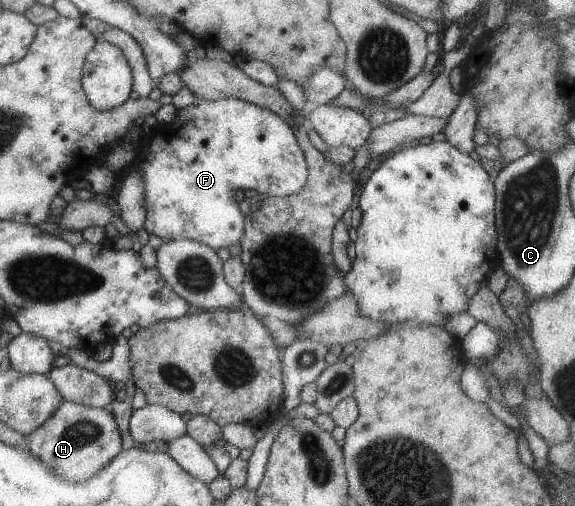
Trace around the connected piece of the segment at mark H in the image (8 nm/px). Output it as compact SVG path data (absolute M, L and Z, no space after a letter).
M62 400L52 412L52 415L28 433L25 439L26 449L32 455L44 461L43 464L53 470L60 479L69 482L83 482L90 479L90 476L121 452L118 427L114 422L114 416L109 411L104 410L104 408L93 408L66 400Z

